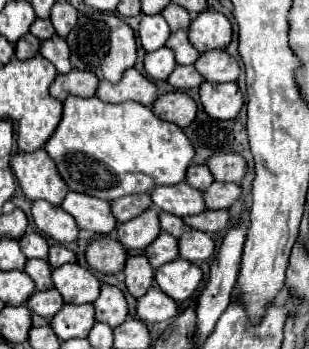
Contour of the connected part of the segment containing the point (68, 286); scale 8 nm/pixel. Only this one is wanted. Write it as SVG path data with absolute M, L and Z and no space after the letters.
M67 263L65 267L55 269L53 283L57 291L63 295L65 303L73 303L73 305L93 303L101 287L101 281L79 263Z

